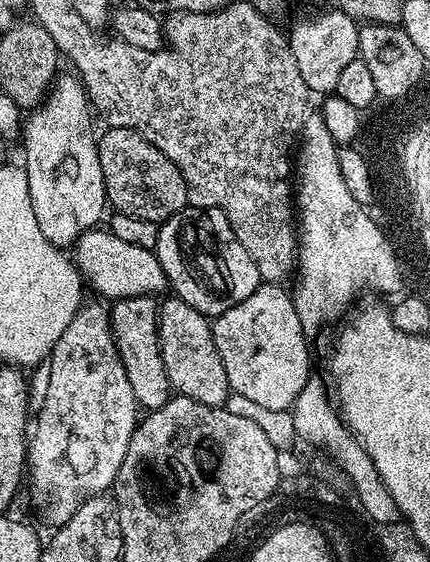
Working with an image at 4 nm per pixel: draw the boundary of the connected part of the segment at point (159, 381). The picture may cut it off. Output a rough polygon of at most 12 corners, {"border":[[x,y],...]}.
{"border":[[153,296],[115,300],[110,330],[139,409],[170,401]]}

